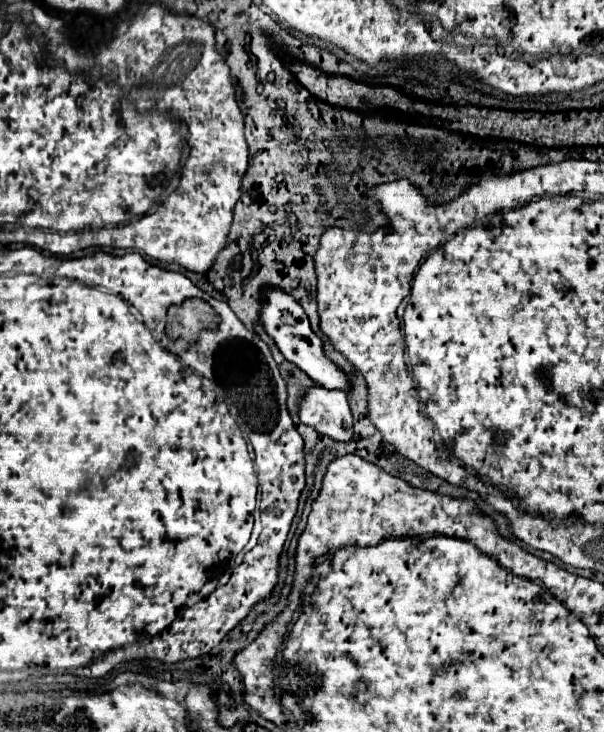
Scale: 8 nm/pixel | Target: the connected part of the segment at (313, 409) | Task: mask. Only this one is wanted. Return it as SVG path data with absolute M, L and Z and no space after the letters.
M310 386L298 402L300 422L316 428L318 434L334 440L352 438L352 414L346 392L328 390L324 386Z

